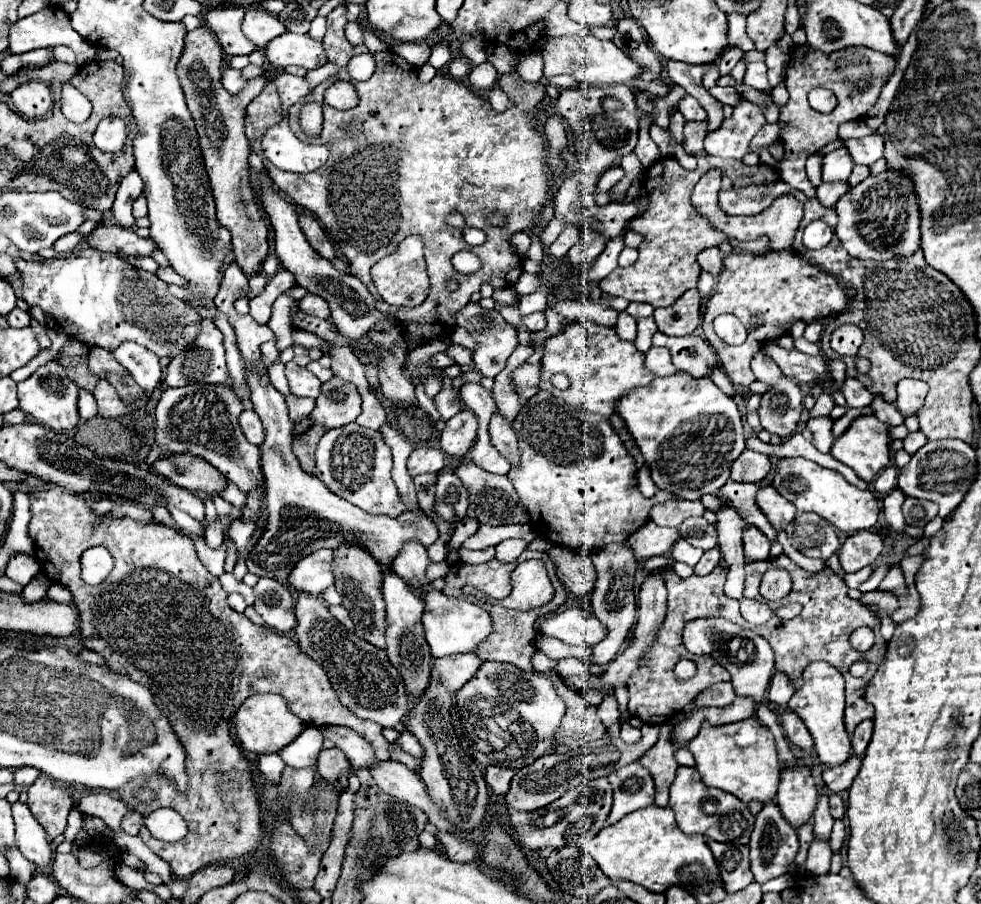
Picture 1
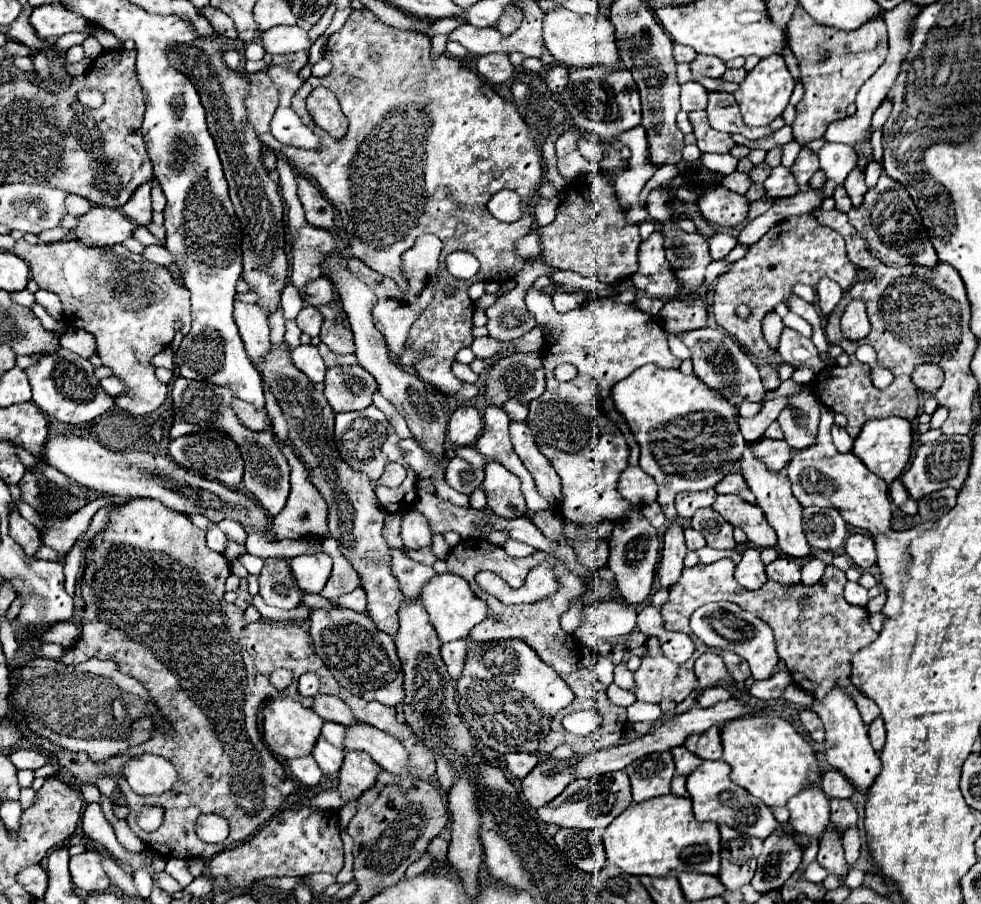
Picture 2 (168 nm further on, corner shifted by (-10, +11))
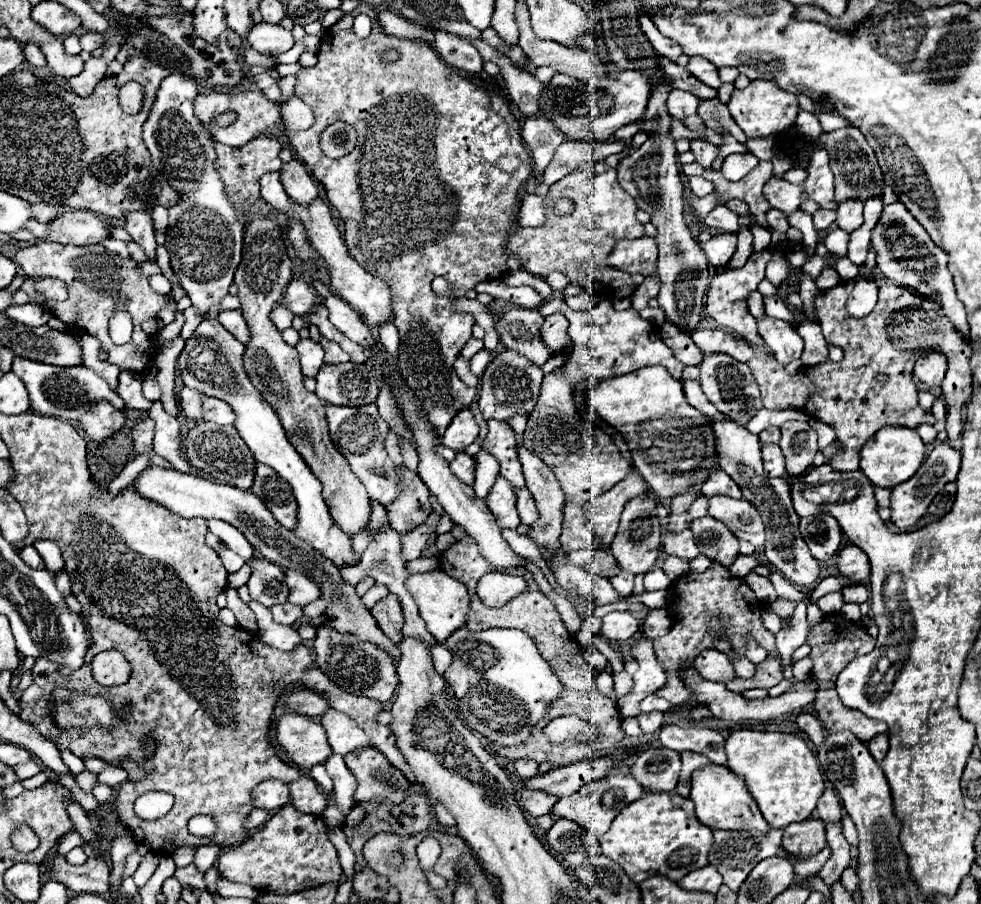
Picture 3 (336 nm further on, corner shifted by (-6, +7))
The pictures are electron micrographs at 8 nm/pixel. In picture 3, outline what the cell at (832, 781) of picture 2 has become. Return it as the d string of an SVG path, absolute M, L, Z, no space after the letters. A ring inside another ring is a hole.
M826 788L818 800L818 806L816 806L816 816L820 820L840 820L842 818L842 804L836 796L836 792L832 788Z

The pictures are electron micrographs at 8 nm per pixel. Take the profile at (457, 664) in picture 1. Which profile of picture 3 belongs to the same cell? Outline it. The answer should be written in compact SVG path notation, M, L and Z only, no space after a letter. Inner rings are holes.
M436 644L430 648L430 654L432 654L432 660L434 660L434 668L438 674L444 674L446 668L452 664L452 654L450 650L444 646L444 644Z

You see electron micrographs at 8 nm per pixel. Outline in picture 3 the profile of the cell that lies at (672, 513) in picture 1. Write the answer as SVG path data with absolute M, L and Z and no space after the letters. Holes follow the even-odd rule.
M698 494L698 498L688 508L688 518L702 518L708 512L708 498L704 494Z

